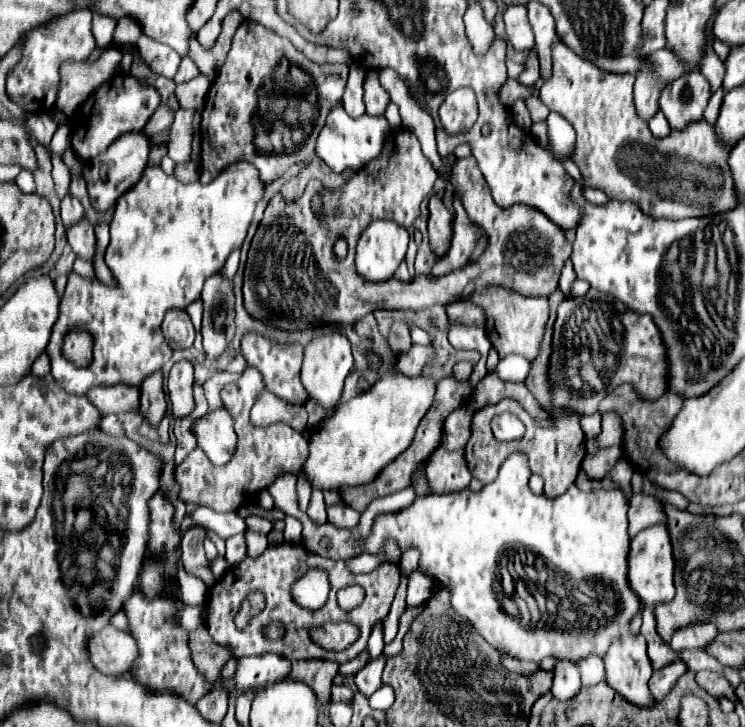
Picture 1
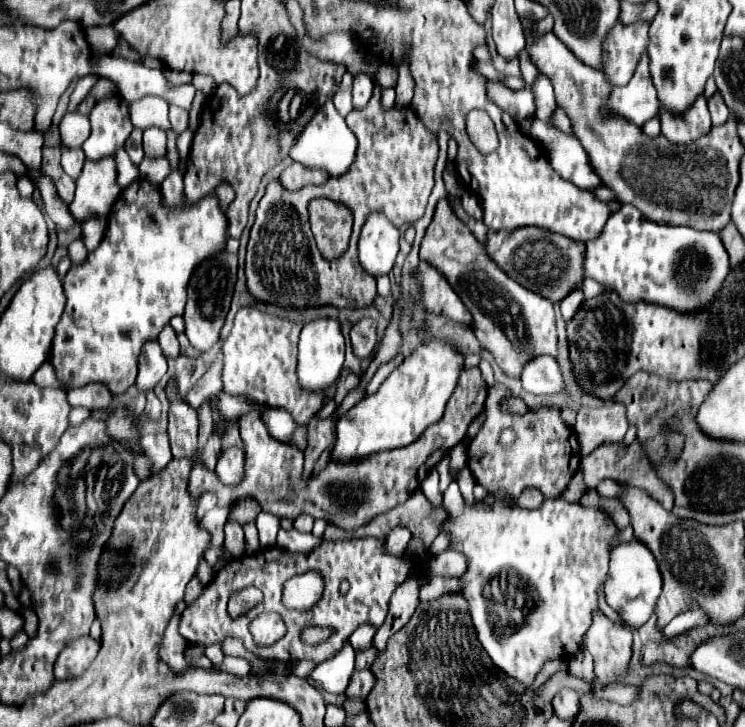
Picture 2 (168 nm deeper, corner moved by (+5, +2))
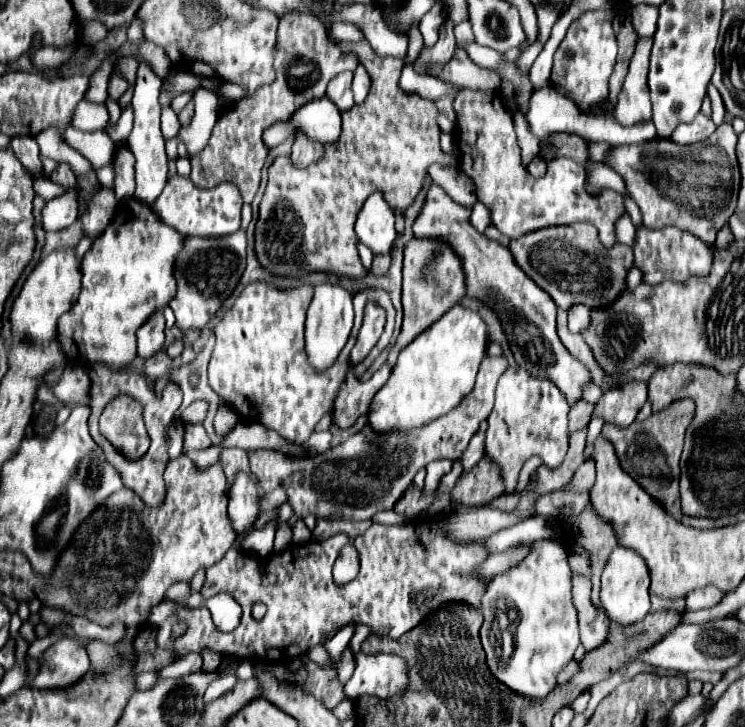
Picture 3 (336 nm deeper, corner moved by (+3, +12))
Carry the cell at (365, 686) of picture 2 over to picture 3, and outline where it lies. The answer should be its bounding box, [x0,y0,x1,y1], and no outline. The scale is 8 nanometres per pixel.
[345,654,409,702]

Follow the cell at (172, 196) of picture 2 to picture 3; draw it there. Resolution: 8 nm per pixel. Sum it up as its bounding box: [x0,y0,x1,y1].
[151,176,243,238]

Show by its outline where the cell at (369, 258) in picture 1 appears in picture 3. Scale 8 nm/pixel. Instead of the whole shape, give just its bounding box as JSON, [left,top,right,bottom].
[355,192,397,254]

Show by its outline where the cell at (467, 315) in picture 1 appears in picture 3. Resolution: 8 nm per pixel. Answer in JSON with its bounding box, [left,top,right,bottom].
[387,238,467,368]

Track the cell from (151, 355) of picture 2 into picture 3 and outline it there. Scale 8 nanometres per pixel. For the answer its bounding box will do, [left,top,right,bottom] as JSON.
[137,310,165,360]

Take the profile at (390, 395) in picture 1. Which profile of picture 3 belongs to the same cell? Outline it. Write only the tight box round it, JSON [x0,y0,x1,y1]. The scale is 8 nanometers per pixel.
[369,306,489,432]

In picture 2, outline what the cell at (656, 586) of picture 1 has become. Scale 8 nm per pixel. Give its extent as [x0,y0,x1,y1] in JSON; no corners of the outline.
[605,538,663,626]

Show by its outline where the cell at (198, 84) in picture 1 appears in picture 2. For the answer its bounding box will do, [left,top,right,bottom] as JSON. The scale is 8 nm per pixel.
[131,96,169,131]

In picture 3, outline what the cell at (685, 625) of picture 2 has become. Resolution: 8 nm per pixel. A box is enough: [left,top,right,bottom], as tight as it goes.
[687,586,725,610]

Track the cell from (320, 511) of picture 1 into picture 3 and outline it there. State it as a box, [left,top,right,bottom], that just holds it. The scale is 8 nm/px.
[293,520,311,544]

